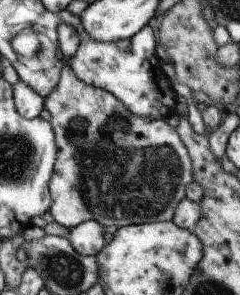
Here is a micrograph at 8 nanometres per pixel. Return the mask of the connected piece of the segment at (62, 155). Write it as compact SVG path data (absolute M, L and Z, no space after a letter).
M69 65L62 67L57 83L44 97L44 109L49 111L51 115L49 123L51 124L57 146L57 153L53 164L52 174L50 175L48 181L48 192L51 198L51 205L48 211L55 222L68 229L89 220L97 222L103 228L108 225L115 225L115 227L120 228L131 224L144 224L153 221L169 221L172 219L174 207L181 201L181 198L184 197L185 185L187 185L187 183L191 183L193 176L187 150L181 143L179 136L176 134L176 130L169 127L165 119L153 119L145 116L139 117L132 114L108 91L79 81L77 76L73 73L73 71L71 71Z

